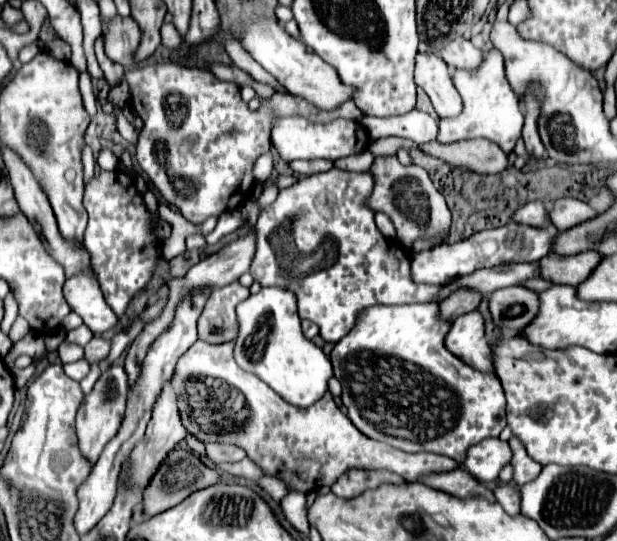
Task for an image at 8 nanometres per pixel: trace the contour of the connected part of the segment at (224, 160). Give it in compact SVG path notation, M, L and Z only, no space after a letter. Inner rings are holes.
M116 16L112 22L104 24L104 38L106 38L106 56L110 56L116 64L124 68L124 80L130 86L130 102L136 114L144 120L144 128L138 138L136 158L142 170L150 176L154 186L160 194L168 200L168 204L176 206L186 220L200 224L210 216L220 216L226 210L238 208L246 198L244 194L252 192L254 186L254 162L260 154L270 150L270 126L274 116L300 115L306 116L312 122L330 122L334 118L348 118L348 120L362 120L362 112L356 108L352 100L346 100L344 106L334 110L322 110L310 104L302 96L292 96L291 93L276 93L261 103L258 112L250 112L246 102L240 98L240 88L230 82L222 82L212 76L208 70L200 68L186 68L182 64L144 64L138 66L134 62L134 54L141 40L141 31L133 18Z

